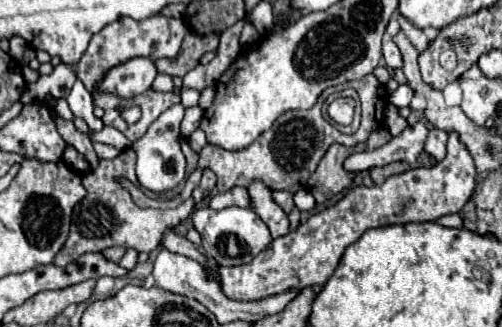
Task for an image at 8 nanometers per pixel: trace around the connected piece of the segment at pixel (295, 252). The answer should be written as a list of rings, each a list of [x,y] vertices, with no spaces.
[[[457,133],[449,135],[447,141],[447,157],[443,161],[439,161],[437,165],[429,167],[429,169],[411,169],[405,171],[401,175],[393,175],[389,177],[381,187],[373,185],[373,187],[353,187],[349,189],[349,193],[339,199],[333,207],[327,207],[325,211],[311,215],[307,221],[303,221],[299,225],[297,231],[291,231],[283,237],[277,237],[265,251],[261,251],[251,263],[247,265],[239,265],[239,267],[219,267],[219,275],[221,275],[221,289],[227,297],[237,299],[237,301],[257,301],[257,299],[265,299],[277,293],[285,293],[289,289],[303,289],[303,287],[313,287],[313,285],[325,285],[329,281],[329,277],[333,275],[333,271],[337,269],[343,251],[359,241],[359,237],[371,229],[371,227],[385,227],[385,225],[397,225],[397,223],[411,223],[411,221],[437,221],[443,215],[449,213],[459,213],[465,203],[471,199],[475,191],[475,165],[473,159],[469,155],[469,151],[465,149],[465,145],[459,141]]]

